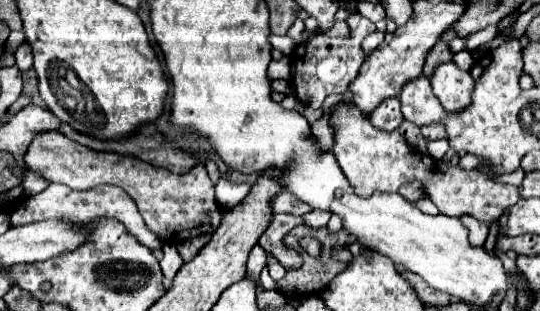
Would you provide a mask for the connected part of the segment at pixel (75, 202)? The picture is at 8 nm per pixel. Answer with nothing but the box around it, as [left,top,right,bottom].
[23,183,163,249]

